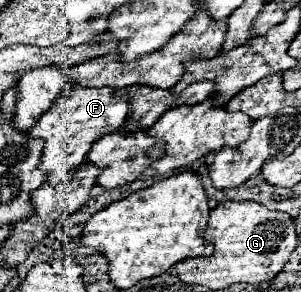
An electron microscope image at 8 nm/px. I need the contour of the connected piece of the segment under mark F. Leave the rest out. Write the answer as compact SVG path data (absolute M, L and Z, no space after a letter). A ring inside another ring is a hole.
M75 85L69 93L69 101L53 101L53 105L39 117L39 121L27 131L31 137L45 139L41 169L49 173L49 183L69 181L73 171L85 161L93 141L109 131L123 127L129 113L129 97L117 95L111 87L81 87Z

